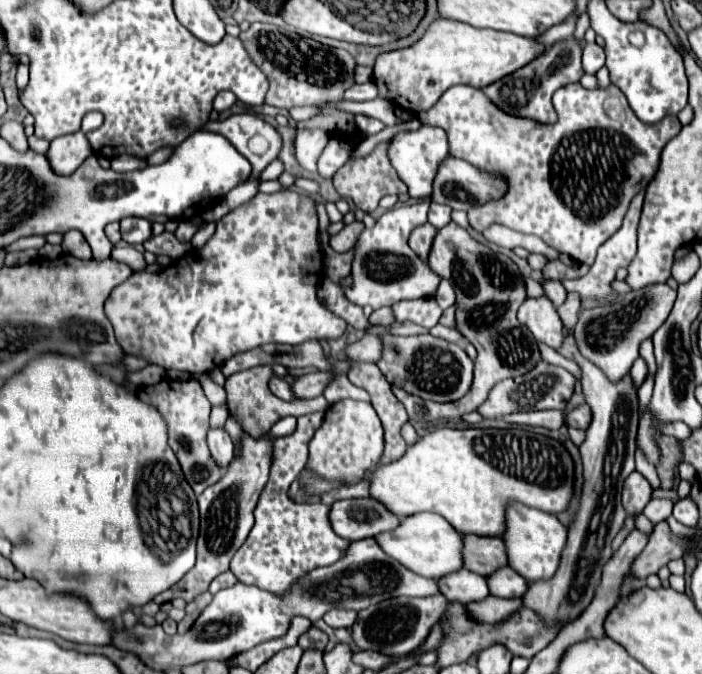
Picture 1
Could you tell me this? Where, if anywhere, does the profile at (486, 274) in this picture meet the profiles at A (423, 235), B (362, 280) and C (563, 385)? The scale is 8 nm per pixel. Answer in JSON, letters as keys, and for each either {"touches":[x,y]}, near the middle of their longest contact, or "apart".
{"A":{"touches":[432,246]},"B":{"touches":[434,271]},"C":{"touches":[505,379]}}

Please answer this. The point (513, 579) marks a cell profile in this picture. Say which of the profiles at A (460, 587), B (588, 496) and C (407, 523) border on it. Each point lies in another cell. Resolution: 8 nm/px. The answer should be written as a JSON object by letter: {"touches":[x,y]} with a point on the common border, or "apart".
{"A":{"touches":[488,587]},"B":{"touches":[527,591]},"C":"apart"}

